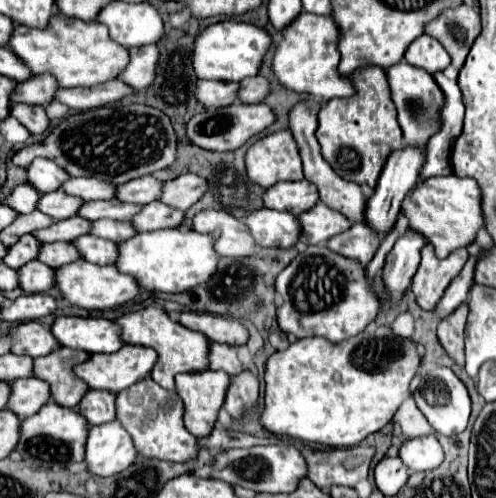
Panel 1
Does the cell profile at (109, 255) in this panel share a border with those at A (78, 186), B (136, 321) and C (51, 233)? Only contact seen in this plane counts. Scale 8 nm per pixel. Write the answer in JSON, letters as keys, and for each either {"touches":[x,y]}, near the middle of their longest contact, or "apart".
{"A":"apart","B":"apart","C":{"touches":[80,236]}}

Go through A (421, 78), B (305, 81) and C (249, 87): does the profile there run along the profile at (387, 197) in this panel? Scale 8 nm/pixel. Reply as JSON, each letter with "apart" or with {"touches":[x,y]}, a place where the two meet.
{"A":{"touches":[413,144]},"B":"apart","C":"apart"}

